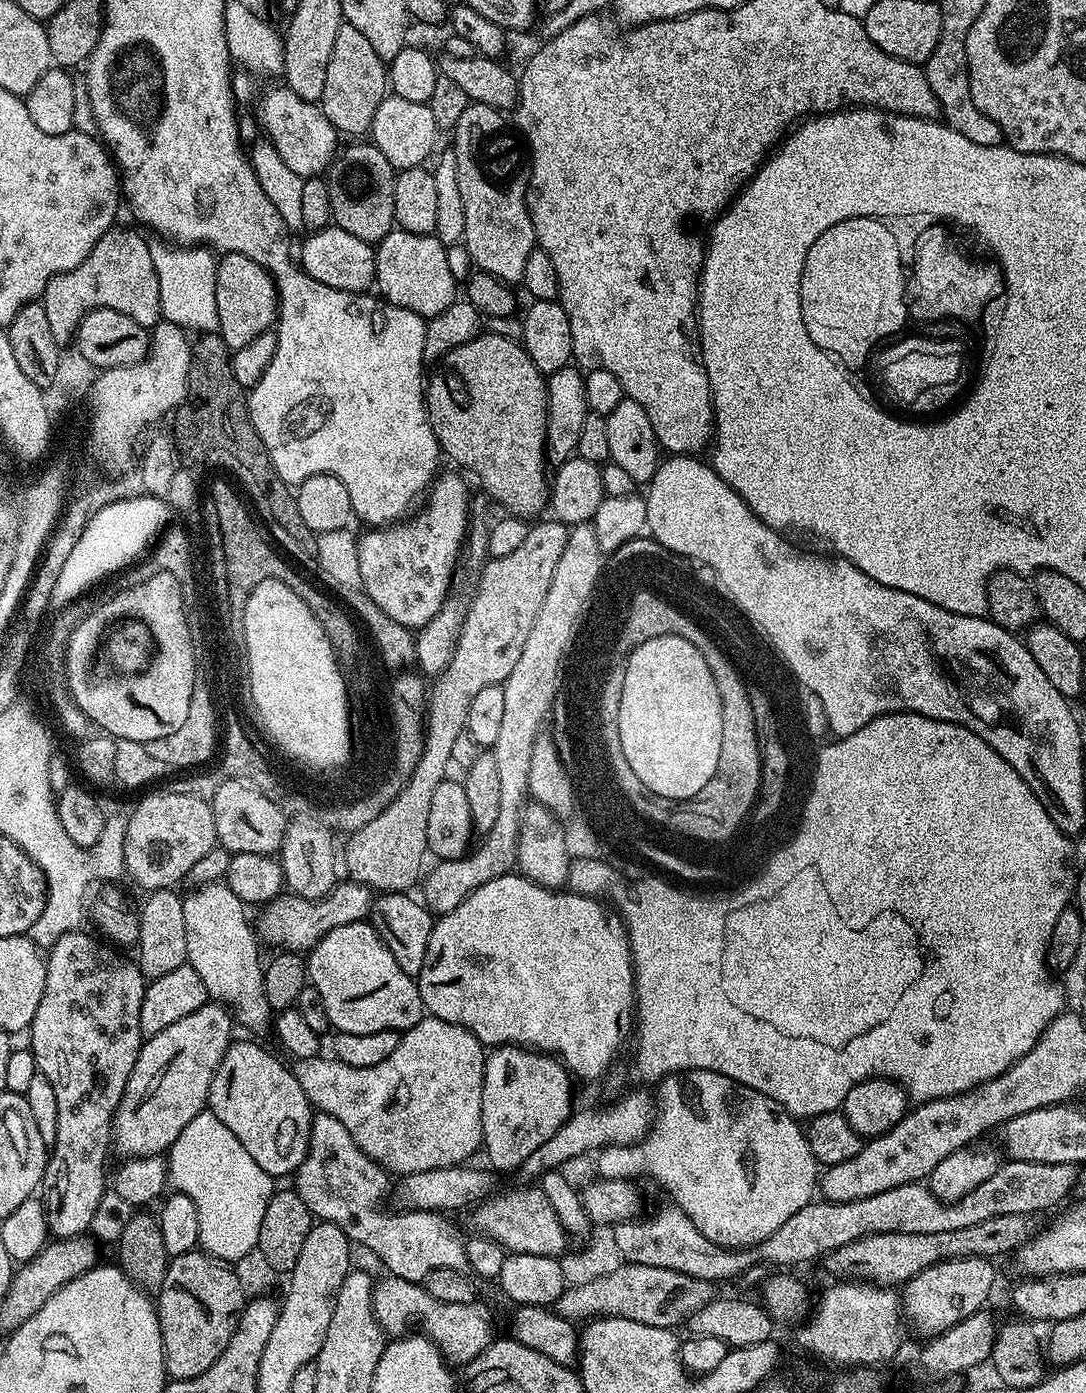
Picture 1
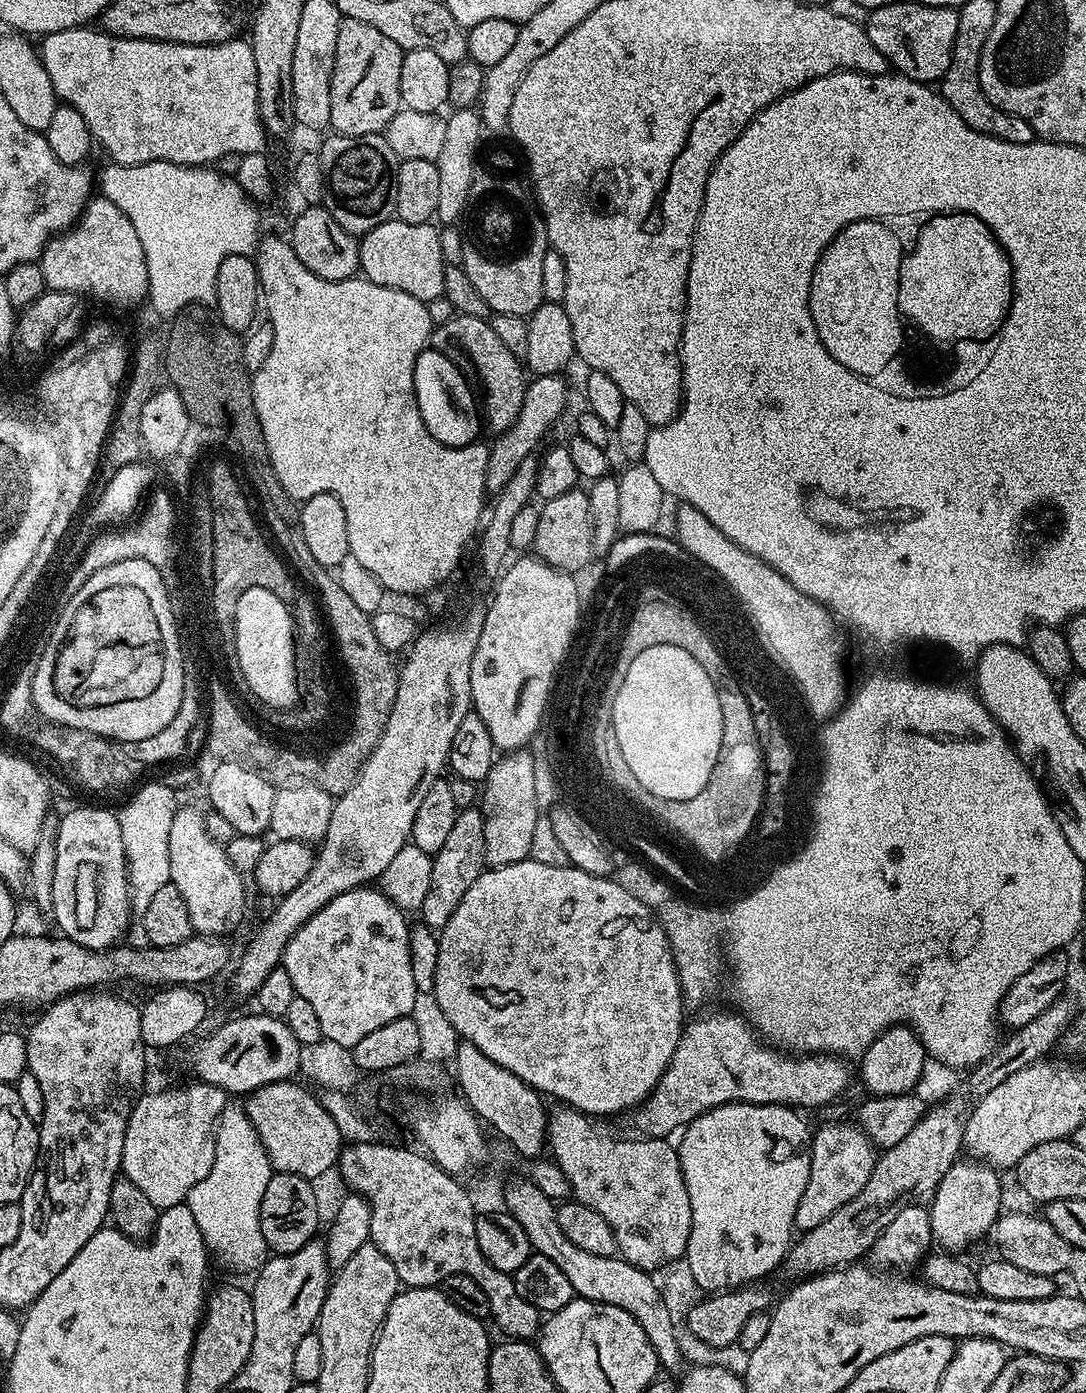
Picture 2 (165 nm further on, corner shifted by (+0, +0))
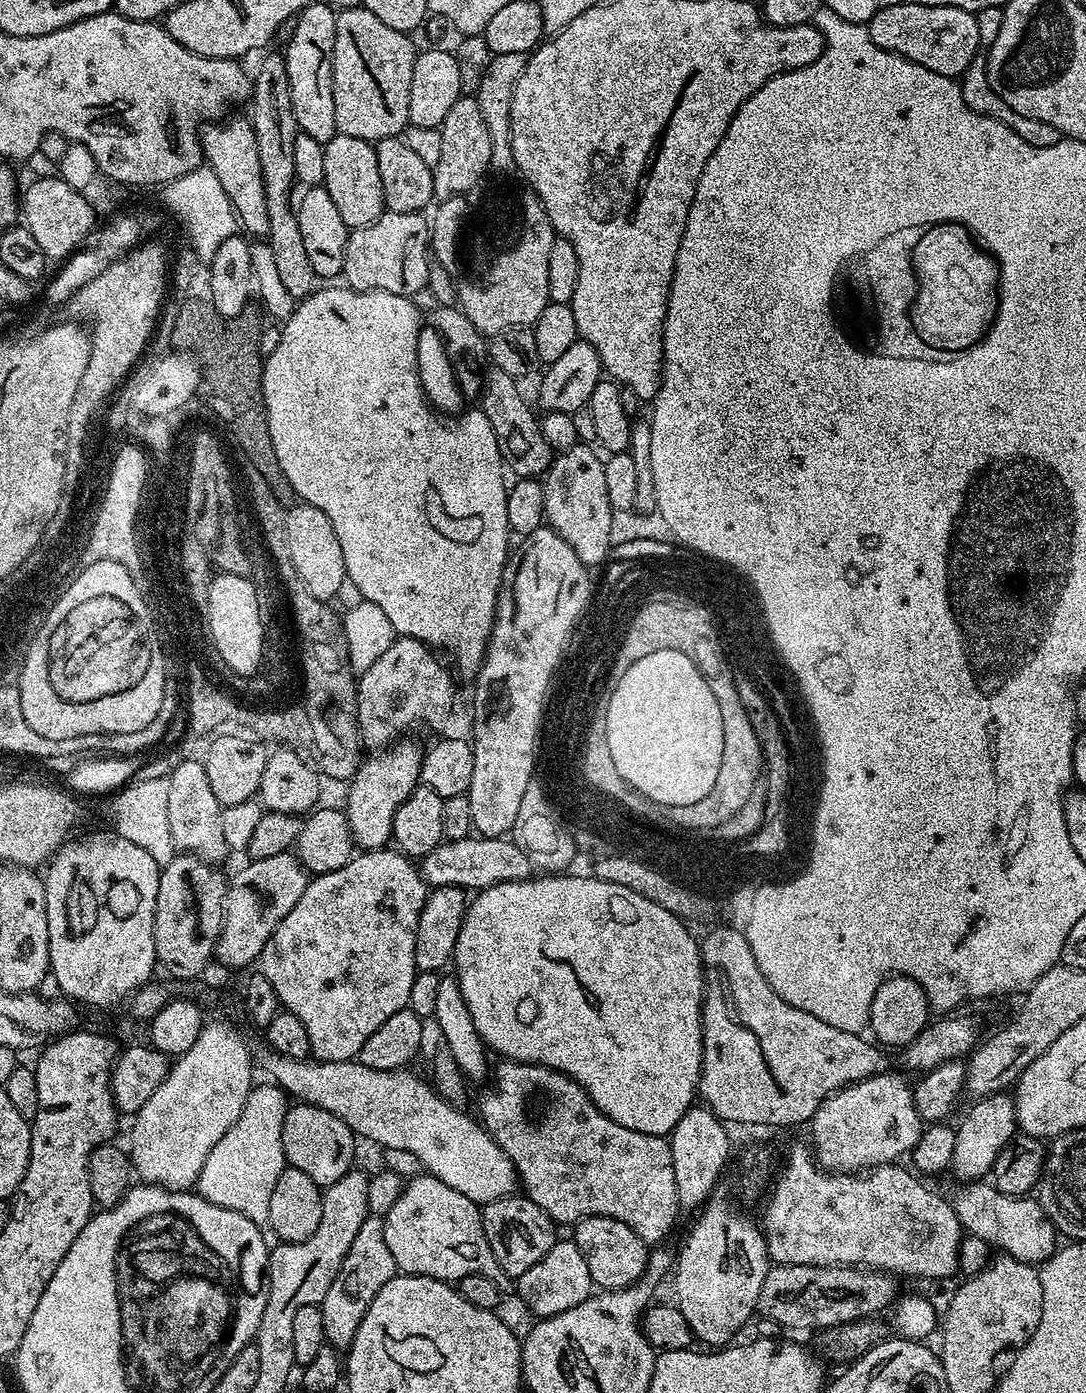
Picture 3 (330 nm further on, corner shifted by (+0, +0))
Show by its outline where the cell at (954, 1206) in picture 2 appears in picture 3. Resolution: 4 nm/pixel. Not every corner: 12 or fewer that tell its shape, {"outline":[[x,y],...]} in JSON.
{"outline":[[1011,1095],[981,1096],[955,1125],[961,1181],[991,1173],[1017,1135]]}

